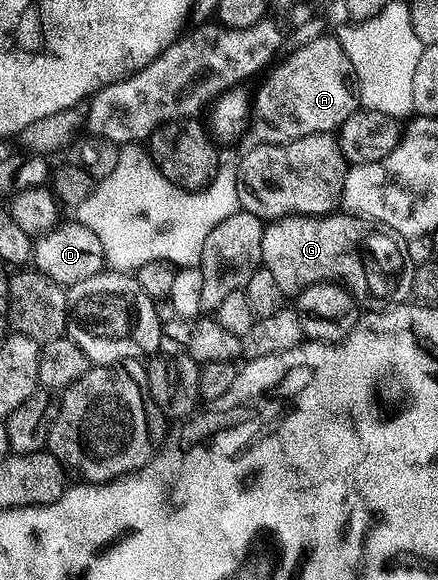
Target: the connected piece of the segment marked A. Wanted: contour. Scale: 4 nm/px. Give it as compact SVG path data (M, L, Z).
M324 36L304 46L296 46L290 52L292 54L287 59L284 57L270 67L269 73L262 79L264 82L260 84L259 91L253 94L254 113L259 113L260 120L272 126L279 133L276 135L283 140L338 131L339 126L345 124L345 120L349 120L349 116L353 116L353 112L361 106L355 73L349 56L345 56L345 48L341 48L338 37Z

